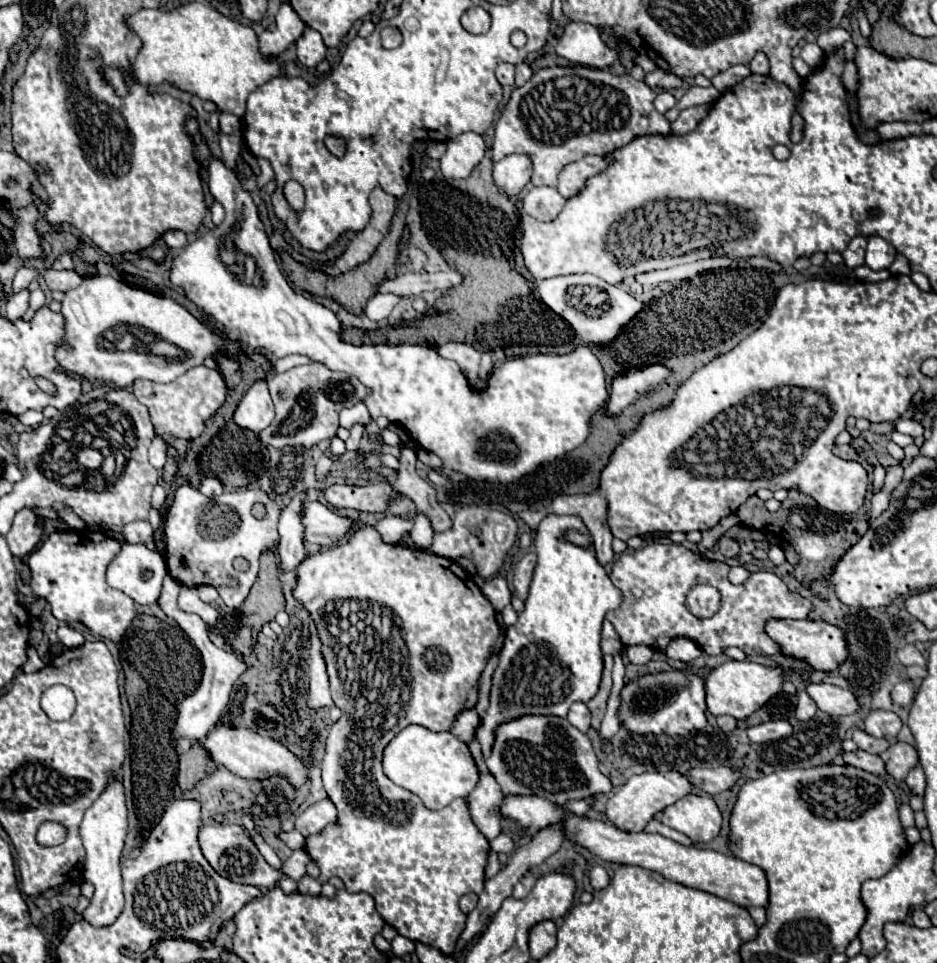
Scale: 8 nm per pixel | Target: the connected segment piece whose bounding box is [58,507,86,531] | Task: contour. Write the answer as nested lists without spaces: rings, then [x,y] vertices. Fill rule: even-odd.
[[[62,507],[62,509],[58,509],[58,517],[70,527],[70,529],[78,529],[78,531],[82,531],[84,527],[86,527],[86,523],[70,509],[70,507]]]

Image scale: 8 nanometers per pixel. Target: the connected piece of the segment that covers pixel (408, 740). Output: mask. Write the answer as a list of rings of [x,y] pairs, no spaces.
[[[408,725],[386,745],[382,769],[388,779],[418,795],[432,811],[444,809],[456,797],[466,799],[478,781],[478,767],[464,743],[448,731],[432,733],[420,725]]]

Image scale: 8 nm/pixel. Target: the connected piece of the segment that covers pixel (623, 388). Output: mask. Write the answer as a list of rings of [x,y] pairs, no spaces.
[[[652,365],[648,369],[630,369],[626,375],[618,375],[612,381],[610,399],[608,399],[608,413],[616,415],[624,407],[628,407],[632,401],[636,401],[640,395],[646,395],[656,385],[660,385],[670,371],[660,365]]]

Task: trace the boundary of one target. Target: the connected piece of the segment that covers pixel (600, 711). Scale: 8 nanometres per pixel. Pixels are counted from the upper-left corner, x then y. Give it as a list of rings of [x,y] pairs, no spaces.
[[[604,655],[604,673],[602,673],[602,683],[600,683],[600,689],[596,693],[596,697],[592,697],[586,705],[592,713],[592,727],[600,727],[600,721],[604,717],[604,711],[606,711],[606,701],[608,701],[608,695],[610,695],[610,689],[612,689],[612,655]]]

